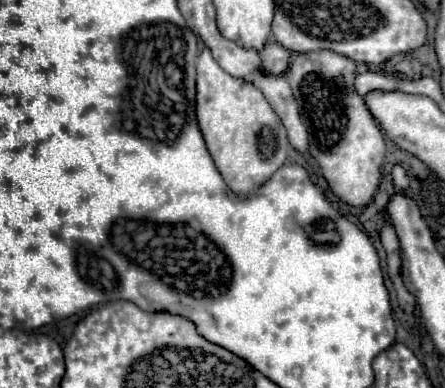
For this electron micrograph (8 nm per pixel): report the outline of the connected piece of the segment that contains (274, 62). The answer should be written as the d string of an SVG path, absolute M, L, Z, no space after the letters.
M269 39L269 43L265 45L265 49L261 51L261 57L263 57L263 67L269 71L269 73L285 73L287 71L287 65L289 65L289 51L285 47L281 47L279 43L275 43L273 39Z

